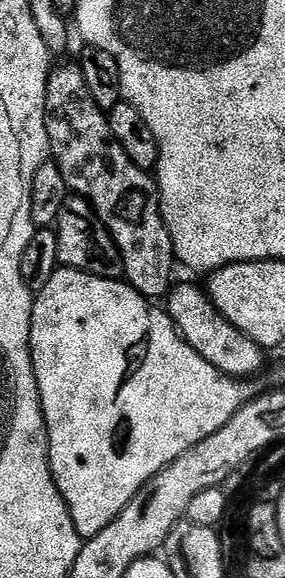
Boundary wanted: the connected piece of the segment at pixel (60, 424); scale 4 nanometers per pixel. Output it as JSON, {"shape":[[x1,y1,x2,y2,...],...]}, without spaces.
{"shape":[[58,268,47,281,41,291,35,294,33,300,33,315,31,316,31,332,29,333,28,357,33,358,33,370,31,376,37,381,39,396,41,397,41,411,47,424,47,436,49,437,49,467,53,473,55,484,71,512,71,520,83,540,99,536,136,494,147,485,155,475,163,468,167,468,176,458,183,456,195,444,199,444,207,436,219,432,235,412,244,406,250,398,254,397,255,390,249,387,250,383,238,380,219,372,215,364,207,364,191,344,181,339,181,333,169,319,168,313,161,310,160,305,154,304,150,299,142,296,137,289,124,280,115,278,100,278,91,276,87,272,78,270,66,270]]}

